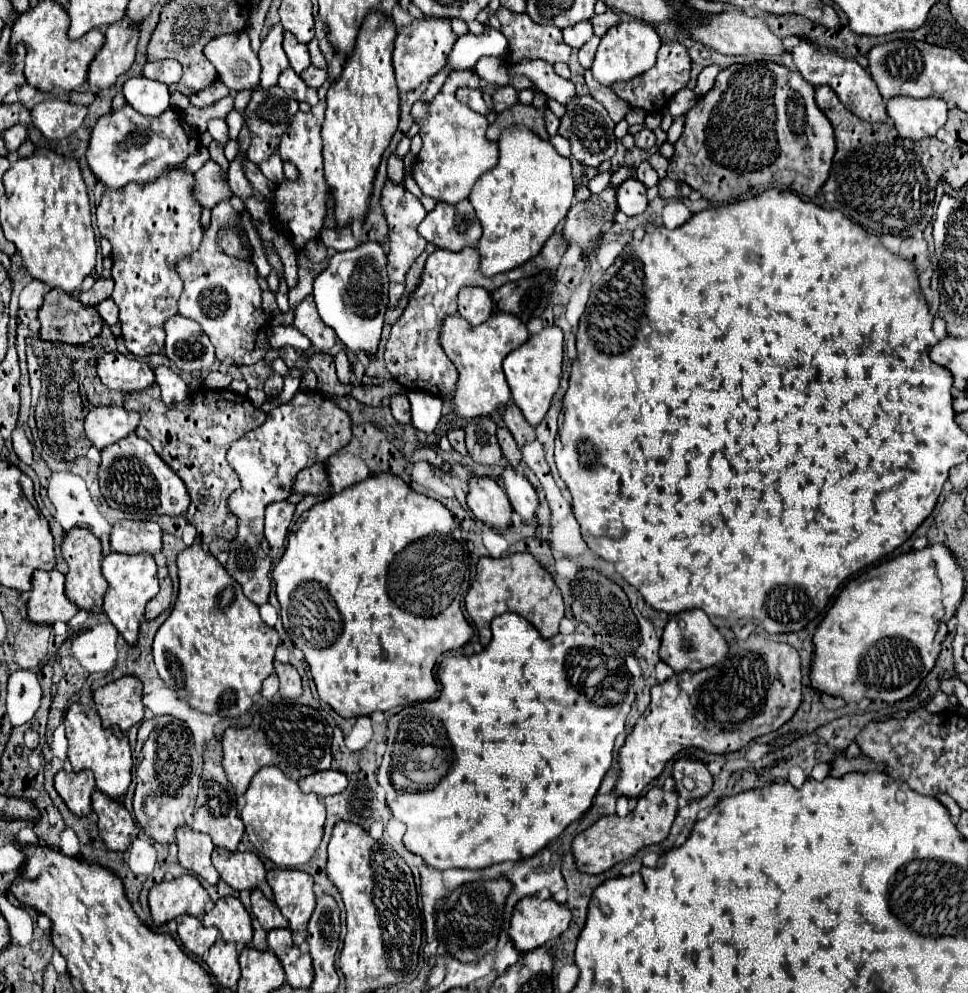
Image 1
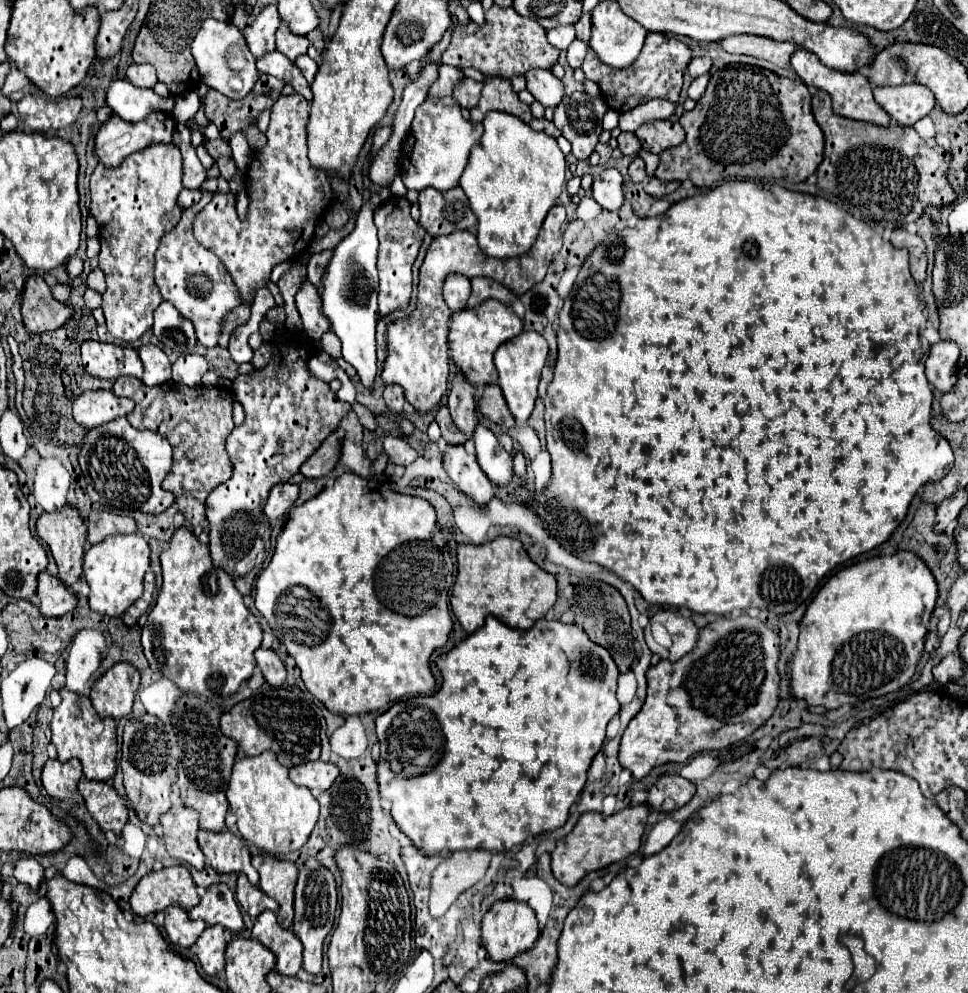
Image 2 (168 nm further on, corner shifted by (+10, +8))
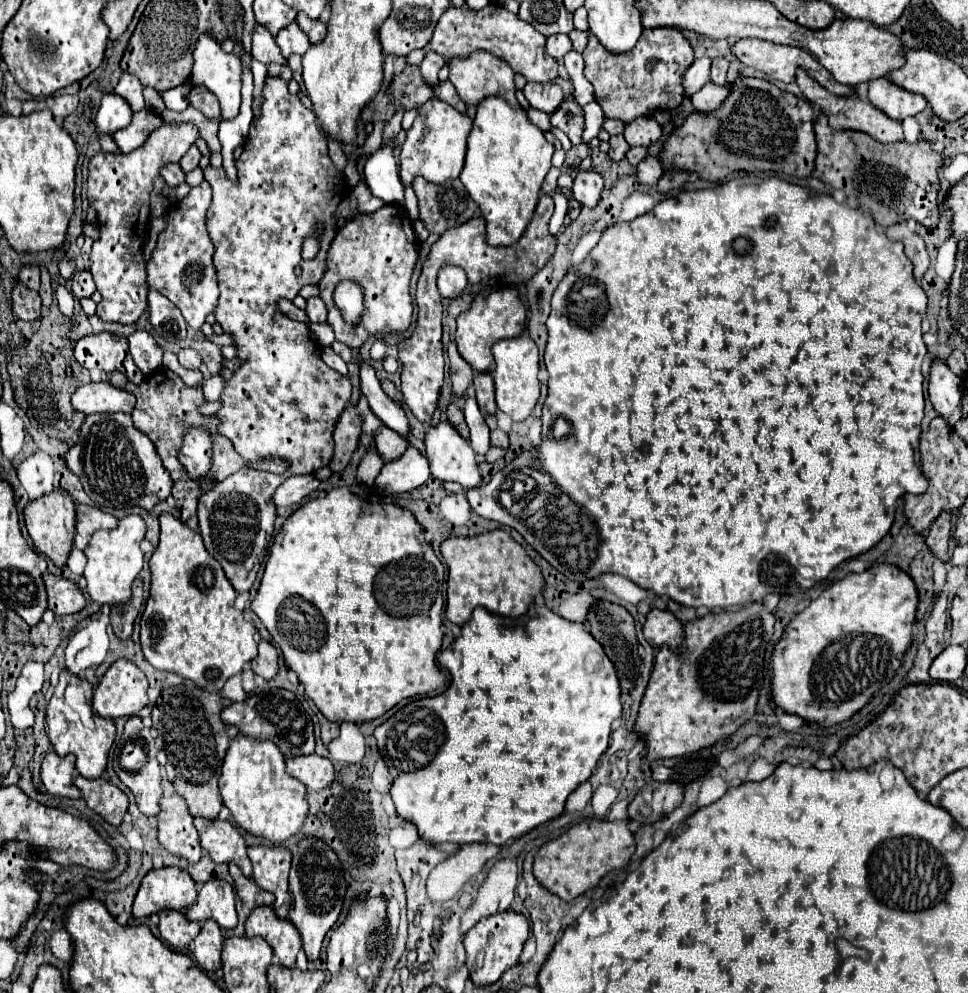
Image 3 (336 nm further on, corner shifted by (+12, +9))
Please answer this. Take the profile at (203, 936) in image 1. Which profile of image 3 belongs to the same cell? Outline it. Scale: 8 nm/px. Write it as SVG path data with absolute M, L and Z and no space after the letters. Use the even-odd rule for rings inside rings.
M164 910L160 912L160 924L158 924L160 936L178 950L186 950L190 942L198 936L200 924L190 922L184 912L178 910Z

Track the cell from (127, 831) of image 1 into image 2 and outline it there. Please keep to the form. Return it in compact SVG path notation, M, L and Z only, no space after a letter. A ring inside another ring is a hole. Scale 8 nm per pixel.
M82 779L78 783L78 791L84 797L86 807L100 829L120 835L122 827L128 821L128 809L126 801L114 791L114 787L110 783Z

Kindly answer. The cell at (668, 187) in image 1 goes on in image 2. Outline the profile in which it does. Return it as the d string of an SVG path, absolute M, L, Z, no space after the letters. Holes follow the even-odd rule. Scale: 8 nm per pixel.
M650 177L648 183L644 185L644 189L646 189L646 193L650 193L650 195L654 195L654 197L666 195L666 183L660 181L660 179L656 179L656 177Z

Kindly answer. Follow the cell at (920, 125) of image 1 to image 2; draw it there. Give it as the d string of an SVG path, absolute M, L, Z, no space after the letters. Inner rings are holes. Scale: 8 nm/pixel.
M918 83L898 87L874 87L874 99L898 125L904 127L914 125L936 105L934 93Z

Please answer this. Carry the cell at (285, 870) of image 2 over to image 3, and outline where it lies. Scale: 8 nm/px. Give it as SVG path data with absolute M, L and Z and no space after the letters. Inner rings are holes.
M250 846L248 858L254 866L252 878L260 888L276 896L272 908L278 918L288 918L290 892L288 892L288 872L290 872L290 850L282 846Z

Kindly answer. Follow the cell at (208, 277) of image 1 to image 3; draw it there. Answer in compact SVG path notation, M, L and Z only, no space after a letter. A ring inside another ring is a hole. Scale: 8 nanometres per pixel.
M204 180L200 186L192 188L188 196L176 202L168 212L166 228L158 236L158 244L148 262L148 284L166 296L176 308L180 308L188 326L200 330L206 316L214 312L218 302L218 282L216 270L212 266L214 244L206 230L206 212L210 206L212 190Z

